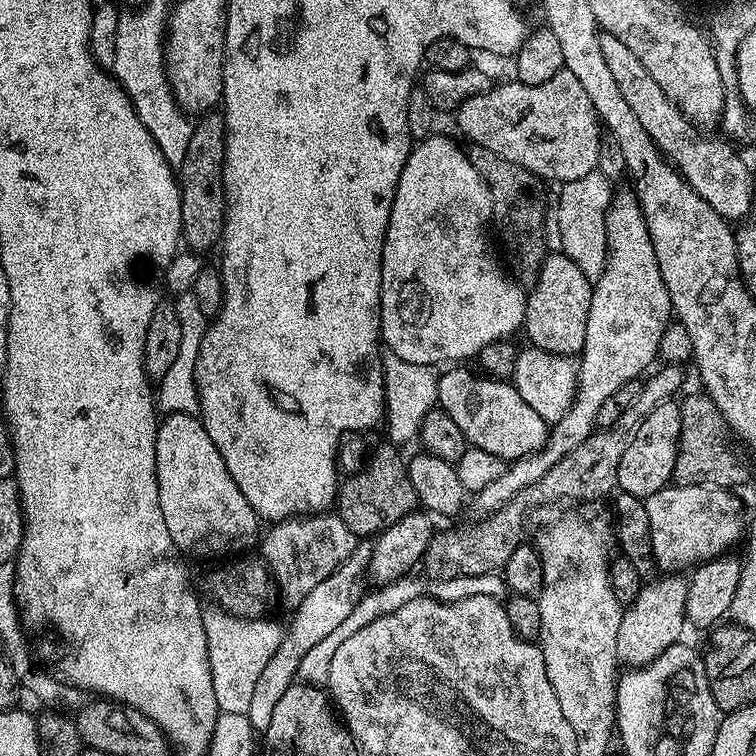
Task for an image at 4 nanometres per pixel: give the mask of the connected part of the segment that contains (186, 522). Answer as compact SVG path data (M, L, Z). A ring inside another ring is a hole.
M169 412L157 423L156 481L158 482L158 502L162 502L162 518L166 518L166 527L170 530L170 538L174 538L177 553L188 558L191 556L228 556L224 558L232 558L237 554L247 553L244 552L247 548L255 549L257 547L262 536L262 521L250 506L250 502L246 502L246 494L242 494L242 490L238 490L234 478L230 478L230 470L226 470L226 462L222 462L222 454L218 454L218 446L214 446L214 442L210 442L210 434L206 434L206 426L199 415L190 412Z

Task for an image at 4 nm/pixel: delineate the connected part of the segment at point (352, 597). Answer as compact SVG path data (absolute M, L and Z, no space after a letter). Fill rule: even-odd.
M357 543L350 558L346 558L346 562L342 562L342 566L338 566L338 570L330 574L330 578L318 582L318 586L314 586L314 590L310 590L310 594L306 594L306 598L302 598L302 602L295 605L293 612L296 613L293 614L292 621L286 624L281 648L260 674L258 682L255 683L254 694L251 695L250 710L246 720L257 734L267 732L274 718L274 706L278 706L282 694L286 694L286 690L291 688L299 677L302 658L306 658L307 652L317 642L322 642L322 638L327 638L350 615L350 610L358 606L366 591L364 580L366 581L368 576L368 563L372 557L372 549L371 543Z

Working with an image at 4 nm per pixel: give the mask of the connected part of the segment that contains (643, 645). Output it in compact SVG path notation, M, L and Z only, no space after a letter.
M664 574L649 580L641 587L638 598L621 611L618 626L618 650L616 659L629 669L642 668L654 662L662 650L681 643L680 636L686 629L686 590L688 581L680 574Z

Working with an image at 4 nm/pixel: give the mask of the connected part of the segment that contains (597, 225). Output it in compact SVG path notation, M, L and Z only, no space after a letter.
M599 171L586 174L585 178L575 179L574 182L568 182L561 185L559 189L560 196L557 195L556 201L559 206L559 227L561 227L562 252L565 256L571 258L589 279L595 280L600 276L607 260L608 239L605 234L605 214L611 204L612 184Z

